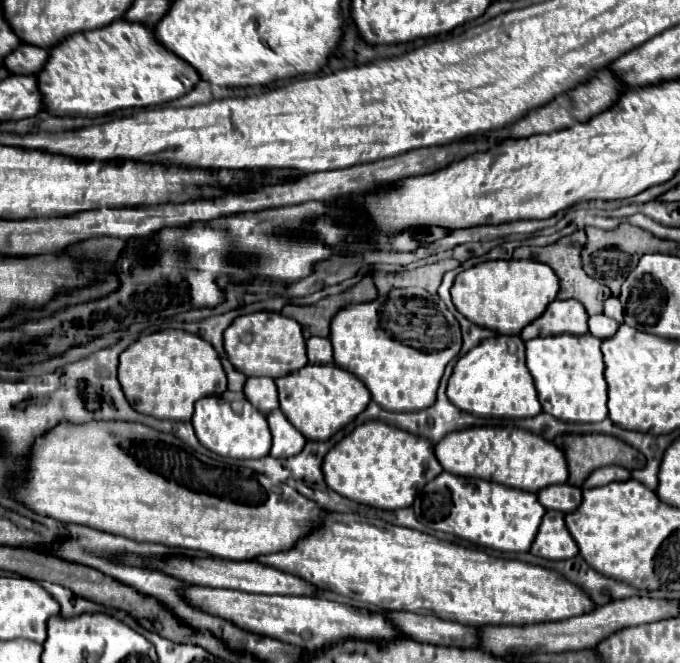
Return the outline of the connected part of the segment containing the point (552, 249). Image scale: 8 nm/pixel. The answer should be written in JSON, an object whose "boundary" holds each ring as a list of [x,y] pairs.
{"boundary":[[[578,230],[578,232],[574,232],[572,236],[564,236],[564,238],[560,238],[556,244],[550,244],[550,246],[544,246],[544,248],[520,246],[520,248],[518,247],[514,250],[512,258],[517,260],[532,258],[532,260],[538,260],[538,262],[548,264],[560,280],[560,289],[557,299],[566,300],[573,298],[574,300],[578,300],[578,302],[582,302],[589,316],[602,314],[604,303],[603,286],[606,285],[600,284],[598,280],[594,280],[594,278],[588,276],[588,274],[583,270],[580,250],[582,250],[585,243],[585,231]]]}

